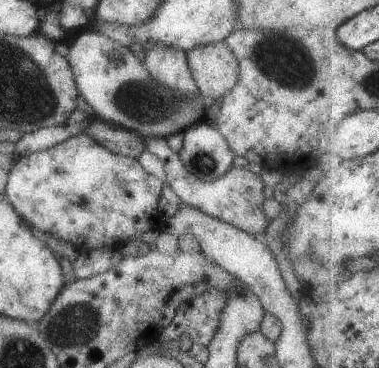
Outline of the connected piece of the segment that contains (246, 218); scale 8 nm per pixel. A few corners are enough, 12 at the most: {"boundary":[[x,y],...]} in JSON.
{"boundary":[[143,139],[180,203],[262,238],[260,174],[231,165],[209,182],[166,139]]}

